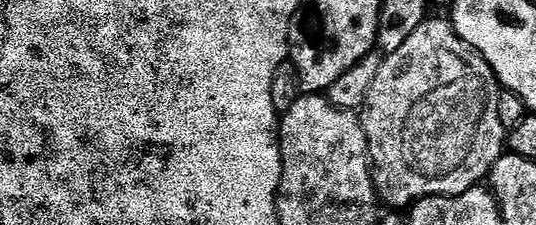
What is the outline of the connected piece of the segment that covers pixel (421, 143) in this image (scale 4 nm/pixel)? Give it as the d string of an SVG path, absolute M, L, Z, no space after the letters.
M427 17L426 21L420 24L420 28L416 28L416 32L412 32L412 36L408 36L408 40L404 40L404 44L400 44L400 48L396 48L396 52L383 57L380 72L376 74L376 80L372 82L372 88L366 97L365 107L360 114L362 126L366 129L366 139L370 145L372 173L379 199L385 205L387 202L390 208L402 208L398 206L409 208L419 198L440 198L463 194L479 185L489 175L491 168L498 163L498 159L502 157L508 146L508 126L504 121L504 98L502 102L501 93L503 94L503 91L500 89L500 83L494 74L494 69L486 63L484 56L480 56L458 35L454 30L453 21L446 19L445 22L442 18Z

